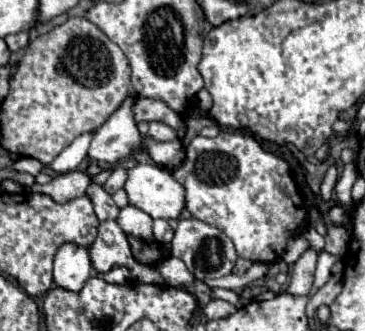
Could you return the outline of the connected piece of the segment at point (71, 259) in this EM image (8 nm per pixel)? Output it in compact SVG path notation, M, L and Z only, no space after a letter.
M63 245L53 261L53 283L67 291L81 291L93 273L89 251L79 245Z

